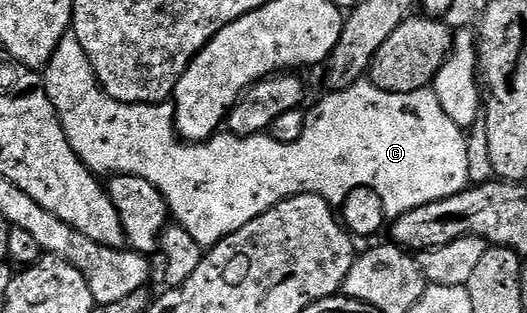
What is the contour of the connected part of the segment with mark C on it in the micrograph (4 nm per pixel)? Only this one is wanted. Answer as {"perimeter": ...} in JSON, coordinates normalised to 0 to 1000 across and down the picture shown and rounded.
{"perimeter":[[[127,109],[118,121],[104,160],[104,173],[93,188],[91,204],[85,208],[82,220],[82,278],[104,339],[112,390],[120,403],[120,415],[142,479],[142,492],[169,534],[171,550],[178,556],[199,550],[197,556],[254,562],[256,569],[271,569],[279,581],[287,581],[287,594],[294,594],[309,620],[313,652],[321,661],[323,693],[332,706],[332,716],[362,748],[362,757],[385,799],[406,792],[423,760],[446,748],[446,735],[469,722],[469,709],[491,696],[491,684],[499,684],[509,665],[520,665],[529,645],[537,645],[548,626],[567,626],[573,620],[609,626],[626,658],[645,658],[658,633],[658,620],[666,620],[666,607],[702,601],[727,645],[727,671],[732,693],[751,696],[772,684],[780,671],[787,671],[795,658],[810,658],[818,645],[833,645],[841,633],[856,633],[863,620],[880,613],[890,588],[890,559],[886,556],[886,466],[890,454],[884,425],[841,358],[833,316],[814,281],[787,288],[780,300],[742,300],[740,294],[719,288],[710,268],[687,262],[666,275],[657,294],[624,294],[617,300],[617,310],[594,348],[584,348],[579,377],[579,412],[567,441],[567,454],[531,460],[516,447],[507,428],[469,438],[414,428],[387,454],[353,454],[342,444],[336,431],[332,348],[326,329],[228,332],[226,323],[211,316],[192,281],[192,265],[184,256],[184,240],[165,185],[165,173],[157,173],[157,147],[150,147],[150,134],[137,109]]]}

